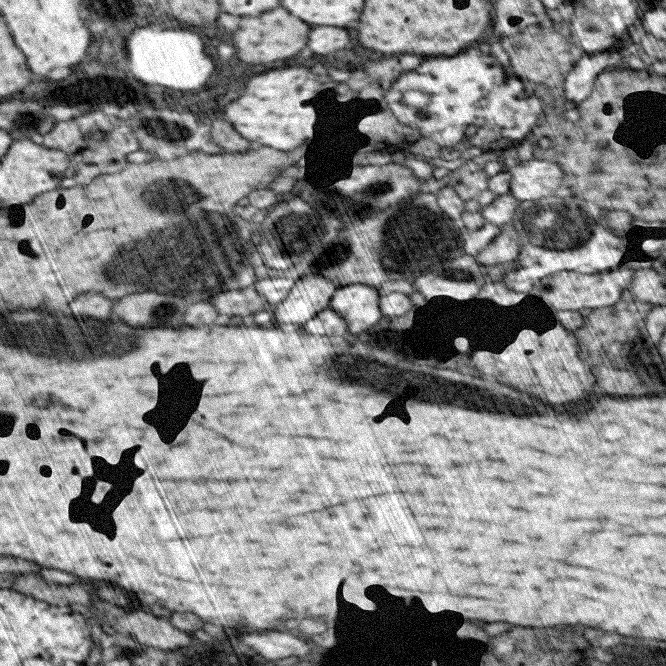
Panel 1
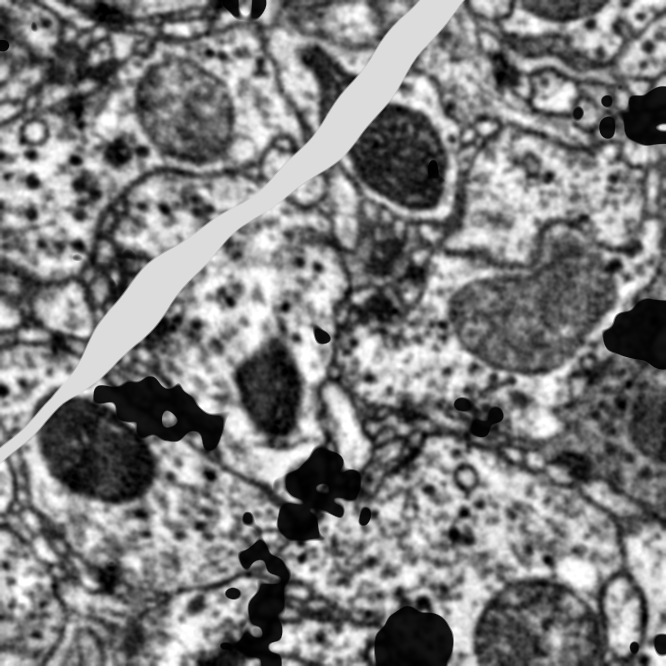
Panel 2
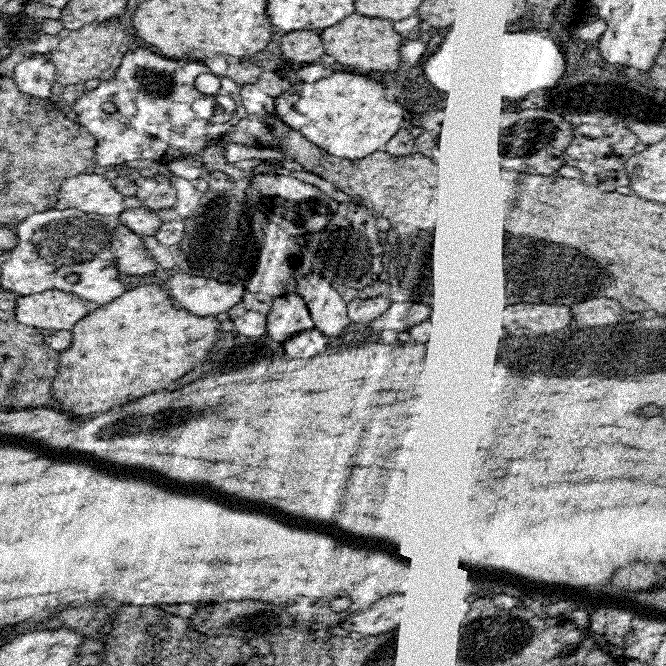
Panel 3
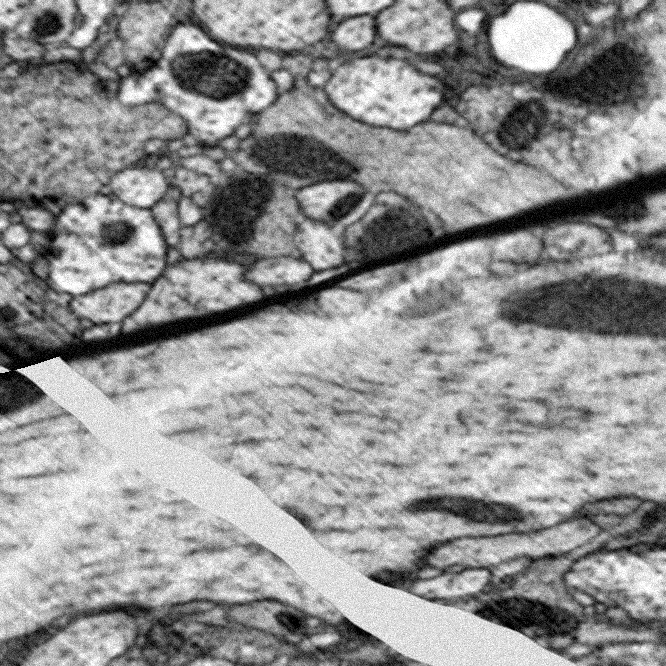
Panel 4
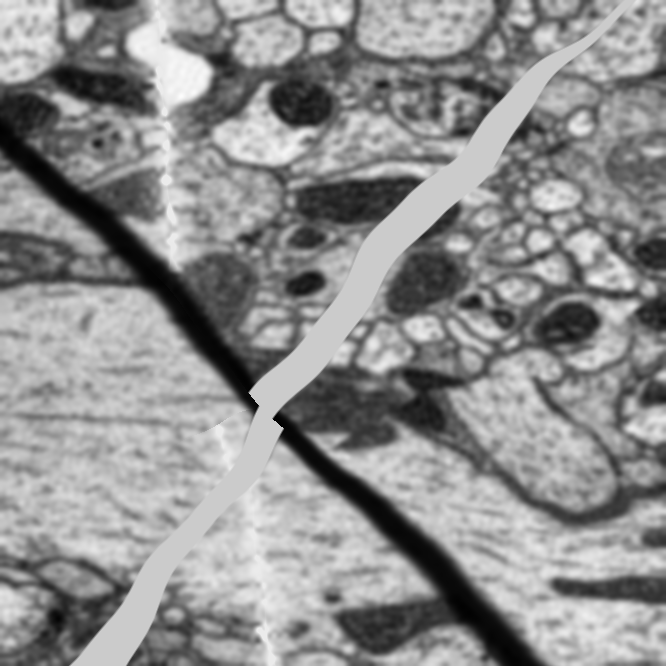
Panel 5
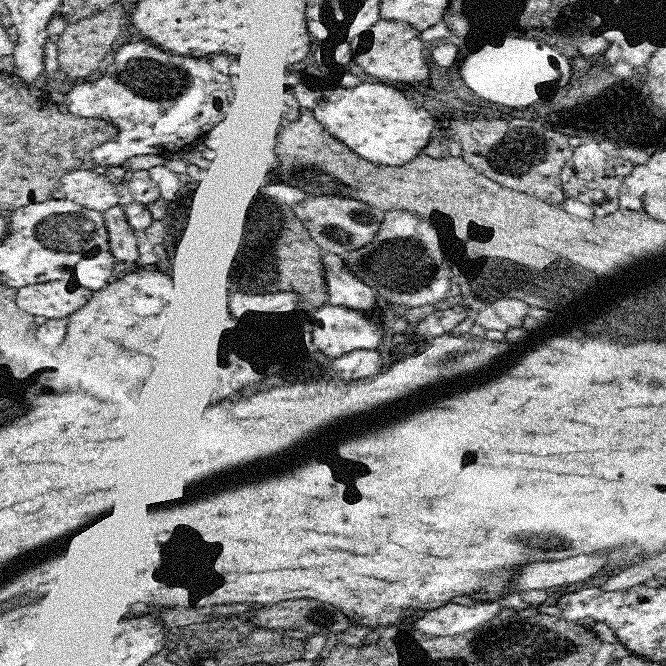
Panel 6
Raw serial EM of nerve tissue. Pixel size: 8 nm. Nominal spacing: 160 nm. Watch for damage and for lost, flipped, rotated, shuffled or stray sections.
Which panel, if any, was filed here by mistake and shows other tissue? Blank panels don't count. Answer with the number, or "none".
2

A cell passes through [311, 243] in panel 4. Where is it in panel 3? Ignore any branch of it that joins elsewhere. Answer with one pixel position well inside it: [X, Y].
[329, 312]

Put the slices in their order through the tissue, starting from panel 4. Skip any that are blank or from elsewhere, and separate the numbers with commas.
4, 6, 3, 1, 5

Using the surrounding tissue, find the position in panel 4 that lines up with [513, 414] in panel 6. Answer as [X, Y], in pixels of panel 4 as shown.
[510, 403]

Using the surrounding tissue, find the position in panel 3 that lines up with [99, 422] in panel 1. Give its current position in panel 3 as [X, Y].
[573, 436]

